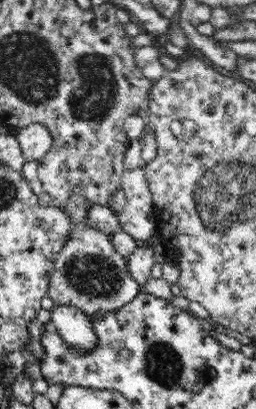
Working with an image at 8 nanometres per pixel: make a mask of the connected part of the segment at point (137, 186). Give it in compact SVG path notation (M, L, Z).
M144 166L124 170L120 187L127 197L127 204L125 204L123 212L117 214L122 230L137 241L145 241L153 234L156 227L149 219L155 208L145 178Z

